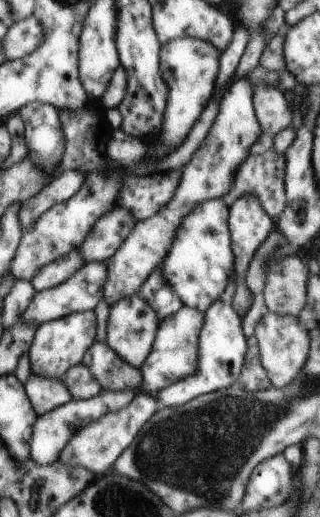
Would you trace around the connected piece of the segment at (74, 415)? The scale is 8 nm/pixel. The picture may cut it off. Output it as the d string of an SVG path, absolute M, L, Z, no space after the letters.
M133 387L123 389L123 391L103 390L99 391L95 397L90 399L74 399L69 403L55 407L53 411L39 415L35 426L32 430L32 439L30 440L31 459L37 465L53 464L61 456L61 451L65 449L67 443L76 435L76 432L86 427L93 420L100 419L109 412L119 411L125 405L129 405L133 401L138 392Z

